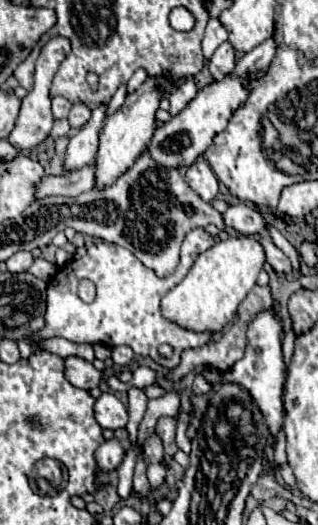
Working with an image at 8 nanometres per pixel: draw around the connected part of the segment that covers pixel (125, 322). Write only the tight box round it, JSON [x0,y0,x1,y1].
[26,227,216,369]

